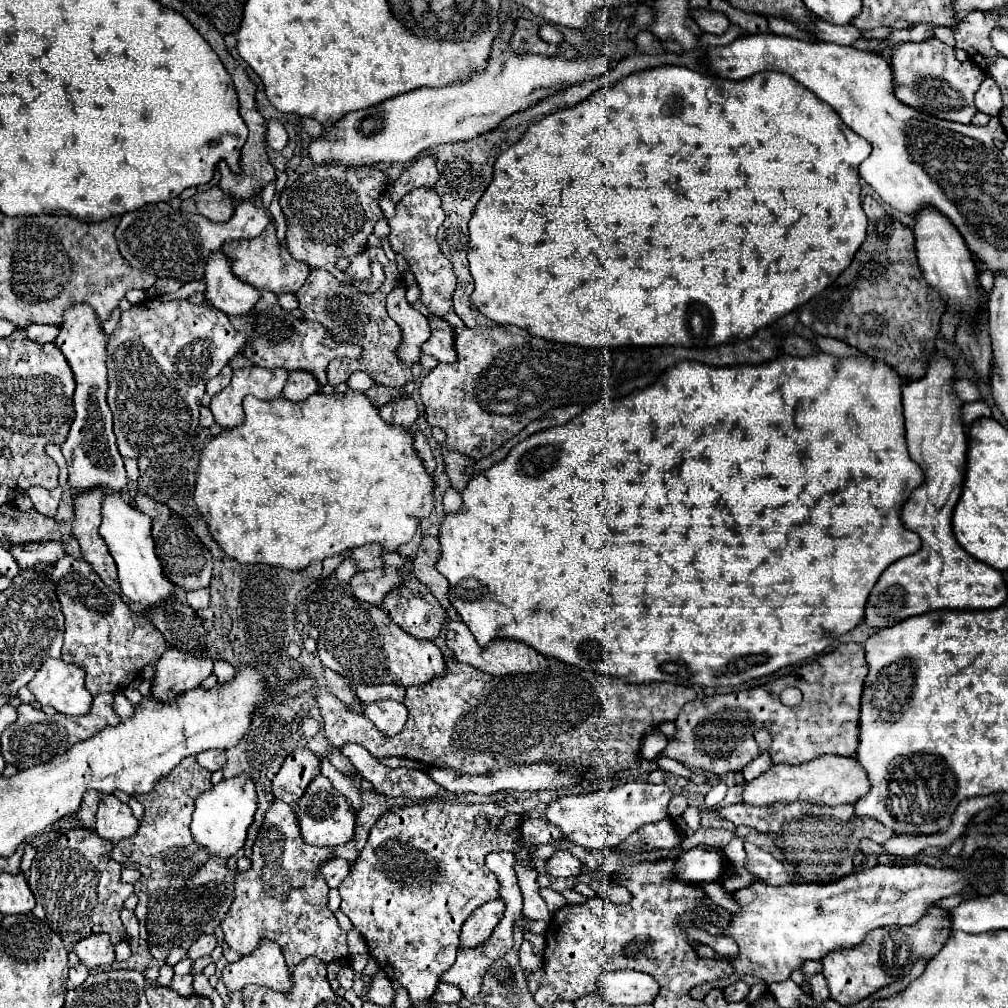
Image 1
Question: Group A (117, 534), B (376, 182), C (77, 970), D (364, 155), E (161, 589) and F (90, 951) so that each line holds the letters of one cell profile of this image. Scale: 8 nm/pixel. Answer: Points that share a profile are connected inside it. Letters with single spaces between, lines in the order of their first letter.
A E
B
C
D
F

